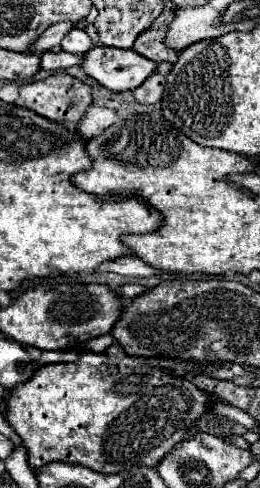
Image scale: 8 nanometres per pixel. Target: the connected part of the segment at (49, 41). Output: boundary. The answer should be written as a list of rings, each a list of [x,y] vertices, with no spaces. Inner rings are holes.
[[[61,21],[61,23],[51,25],[51,27],[47,29],[47,33],[43,33],[43,35],[39,37],[39,41],[31,47],[31,53],[35,53],[35,51],[47,51],[47,49],[51,49],[51,47],[57,47],[57,45],[61,43],[61,39],[65,37],[65,33],[71,31],[73,27],[75,27],[75,23],[71,23],[71,21]]]

